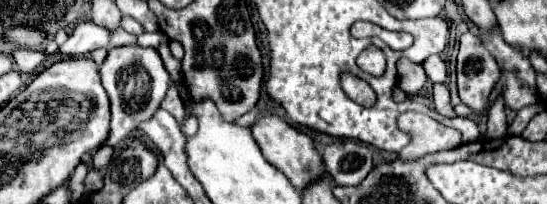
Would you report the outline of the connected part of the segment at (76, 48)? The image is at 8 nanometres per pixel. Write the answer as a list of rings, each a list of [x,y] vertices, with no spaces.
[[[92,20],[78,22],[70,38],[66,40],[66,44],[60,48],[60,52],[70,54],[70,56],[88,56],[92,50],[108,46],[110,36],[112,36],[112,30],[98,26]]]

